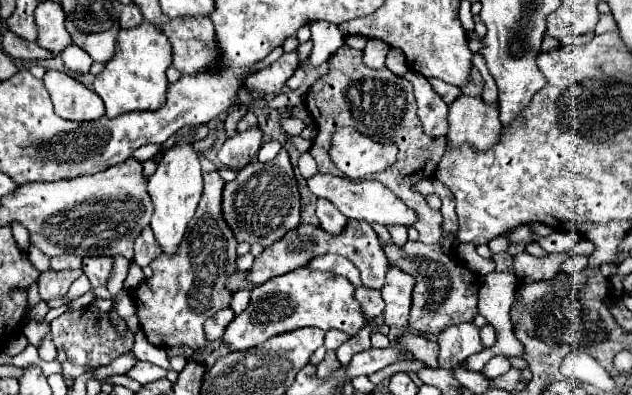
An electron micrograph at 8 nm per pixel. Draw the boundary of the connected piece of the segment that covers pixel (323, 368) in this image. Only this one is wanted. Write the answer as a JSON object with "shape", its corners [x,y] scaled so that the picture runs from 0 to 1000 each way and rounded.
{"shape":[[[516,889],[513,914],[503,924],[503,954],[519,954],[525,939],[532,939],[538,929],[538,914],[532,904],[528,889]]]}

